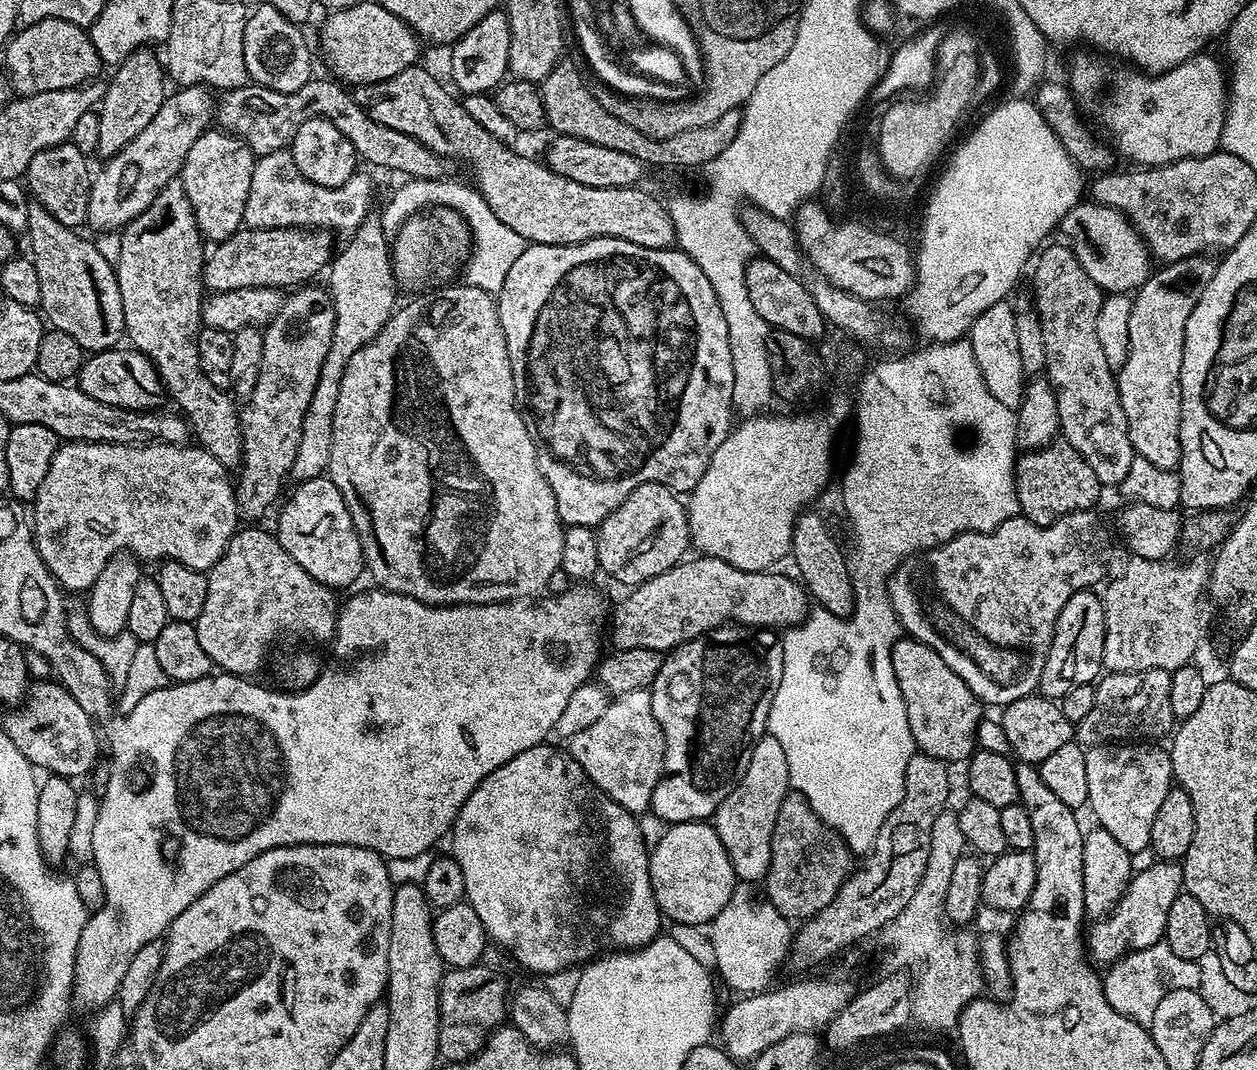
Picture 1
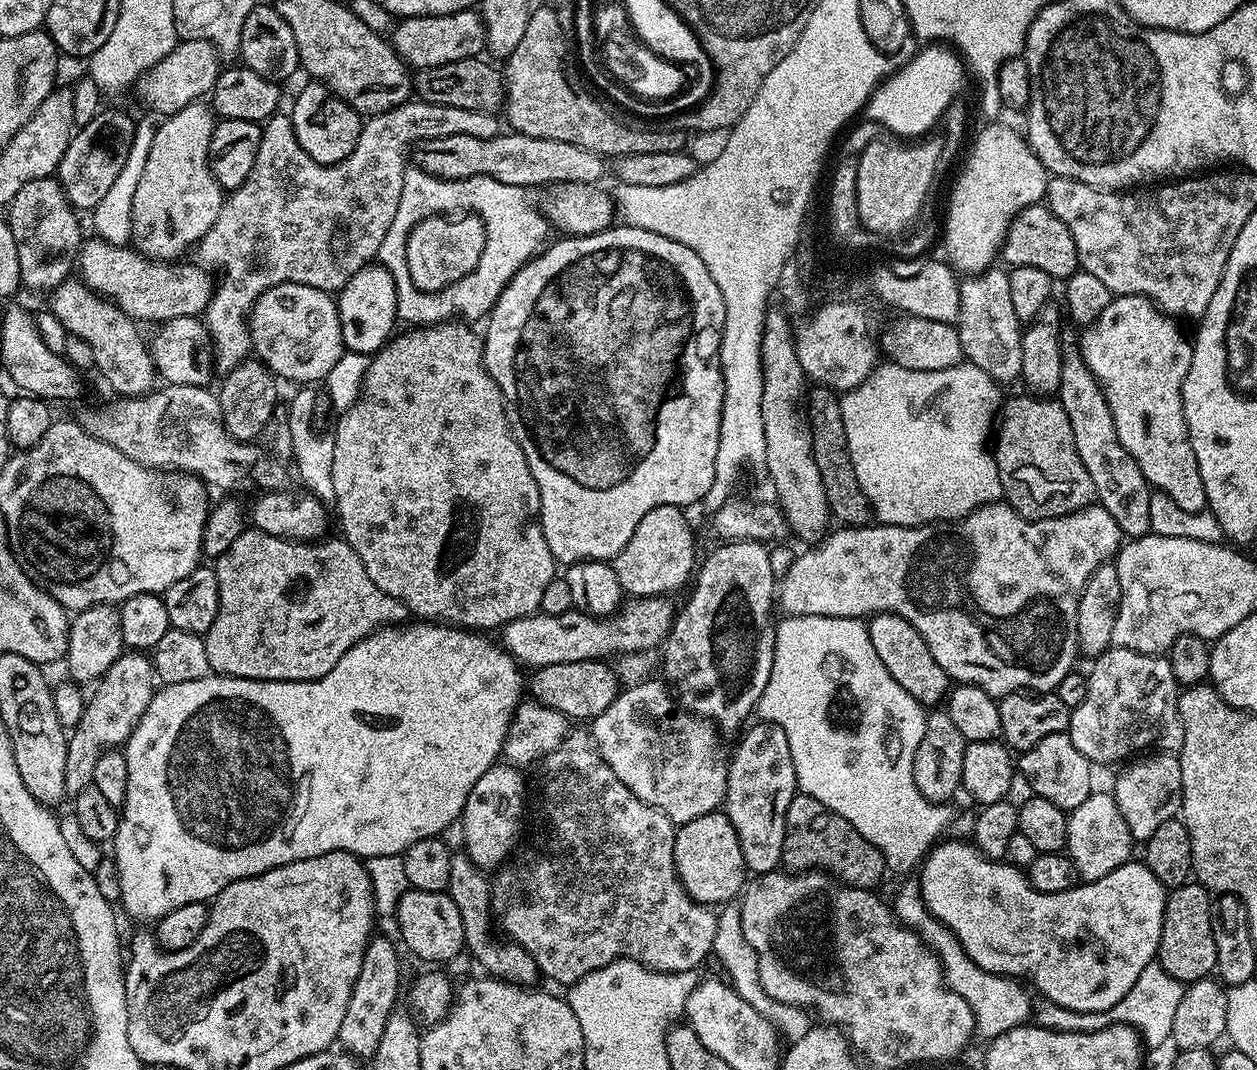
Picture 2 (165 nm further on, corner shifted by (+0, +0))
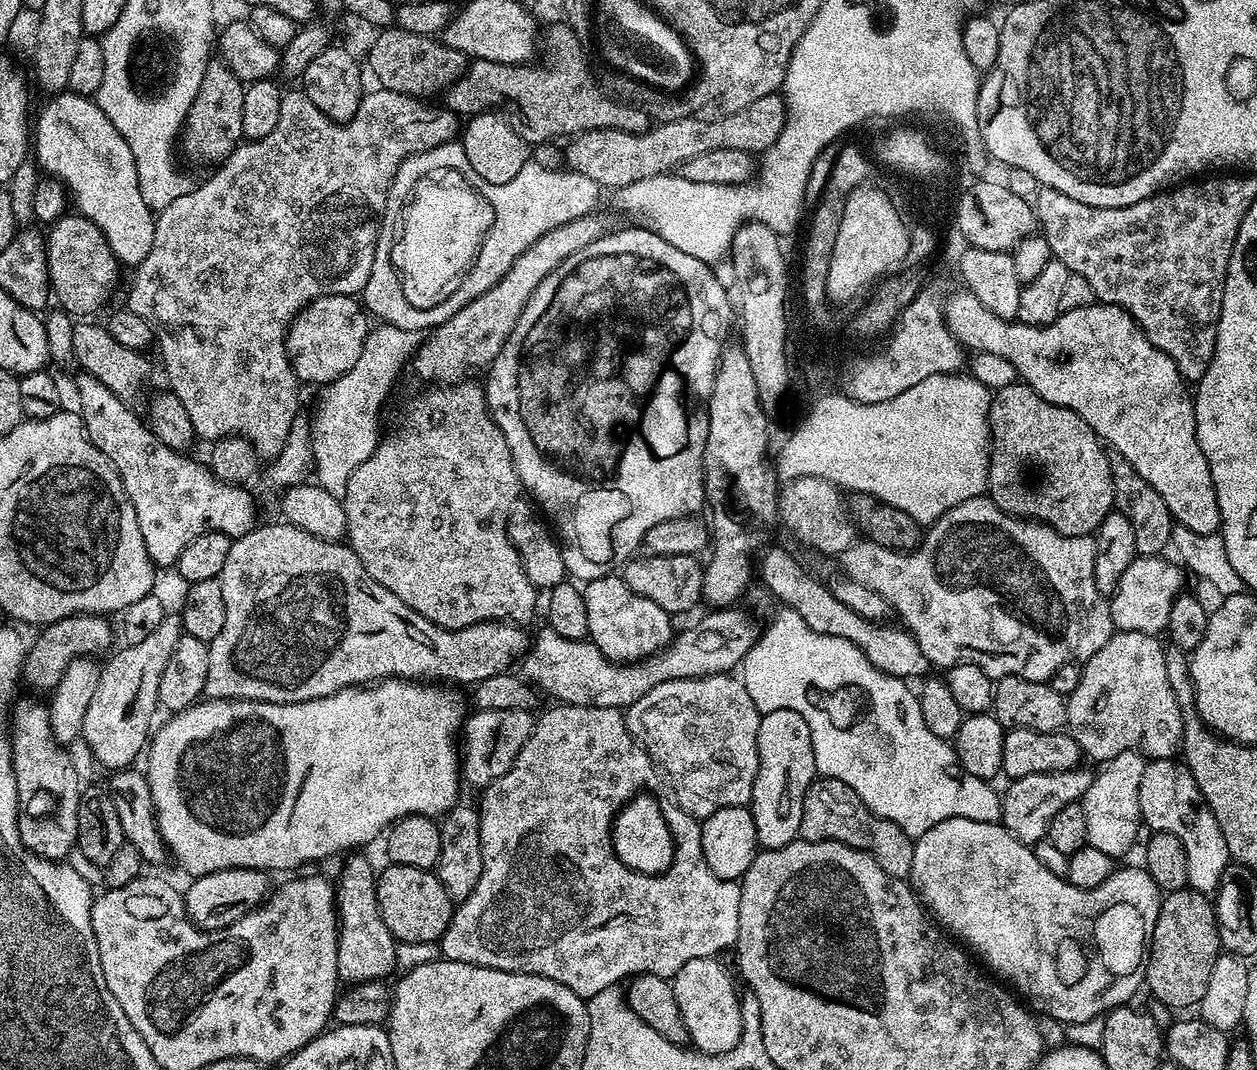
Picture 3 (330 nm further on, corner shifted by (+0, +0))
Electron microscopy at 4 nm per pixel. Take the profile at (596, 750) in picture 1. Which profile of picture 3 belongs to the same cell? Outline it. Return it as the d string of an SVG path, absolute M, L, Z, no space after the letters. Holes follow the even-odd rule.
M735 675L695 676L671 680L654 686L643 698L623 709L624 724L648 752L653 765L676 783L674 799L686 814L703 822L710 814L723 808L751 805L756 759L758 758L758 726L762 713L754 706L754 698L746 694L743 679Z

